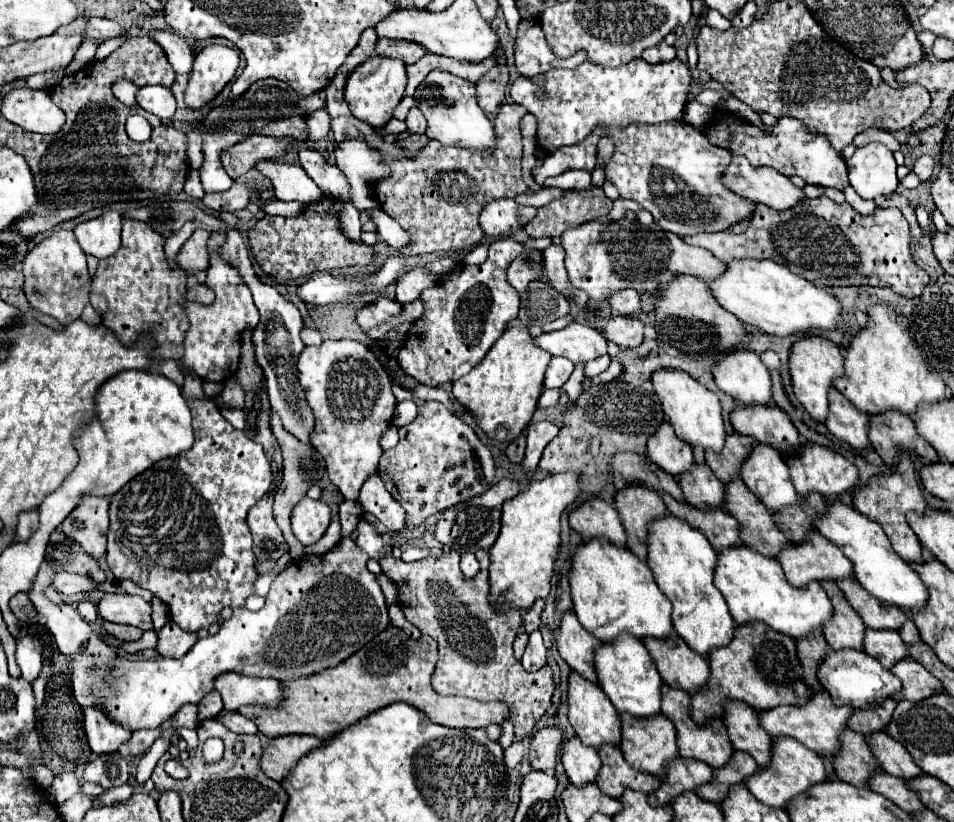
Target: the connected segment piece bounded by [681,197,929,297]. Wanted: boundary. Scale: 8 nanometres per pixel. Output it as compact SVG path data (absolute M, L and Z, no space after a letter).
M827 197L805 199L801 205L775 211L757 205L757 213L747 231L735 233L697 233L681 237L689 245L709 249L717 259L771 259L789 271L805 277L819 287L891 287L903 297L919 297L929 275L911 259L909 225L899 209L877 207L871 215L859 215L849 203L837 205Z

